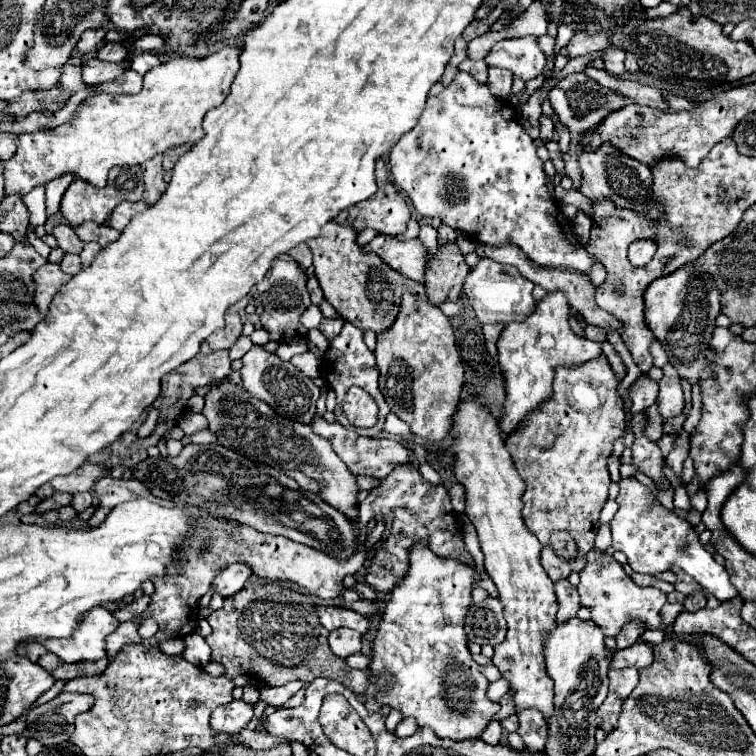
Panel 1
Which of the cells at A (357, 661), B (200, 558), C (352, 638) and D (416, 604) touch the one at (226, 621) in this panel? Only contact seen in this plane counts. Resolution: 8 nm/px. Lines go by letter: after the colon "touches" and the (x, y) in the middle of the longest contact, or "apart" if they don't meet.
A: touches (352, 667)
B: touches (265, 580)
C: touches (331, 650)
D: touches (367, 680)

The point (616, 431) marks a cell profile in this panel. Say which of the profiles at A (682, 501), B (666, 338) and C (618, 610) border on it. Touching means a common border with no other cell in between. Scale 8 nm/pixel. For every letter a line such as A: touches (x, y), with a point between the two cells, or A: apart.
A: apart
B: apart
C: touches (585, 559)

